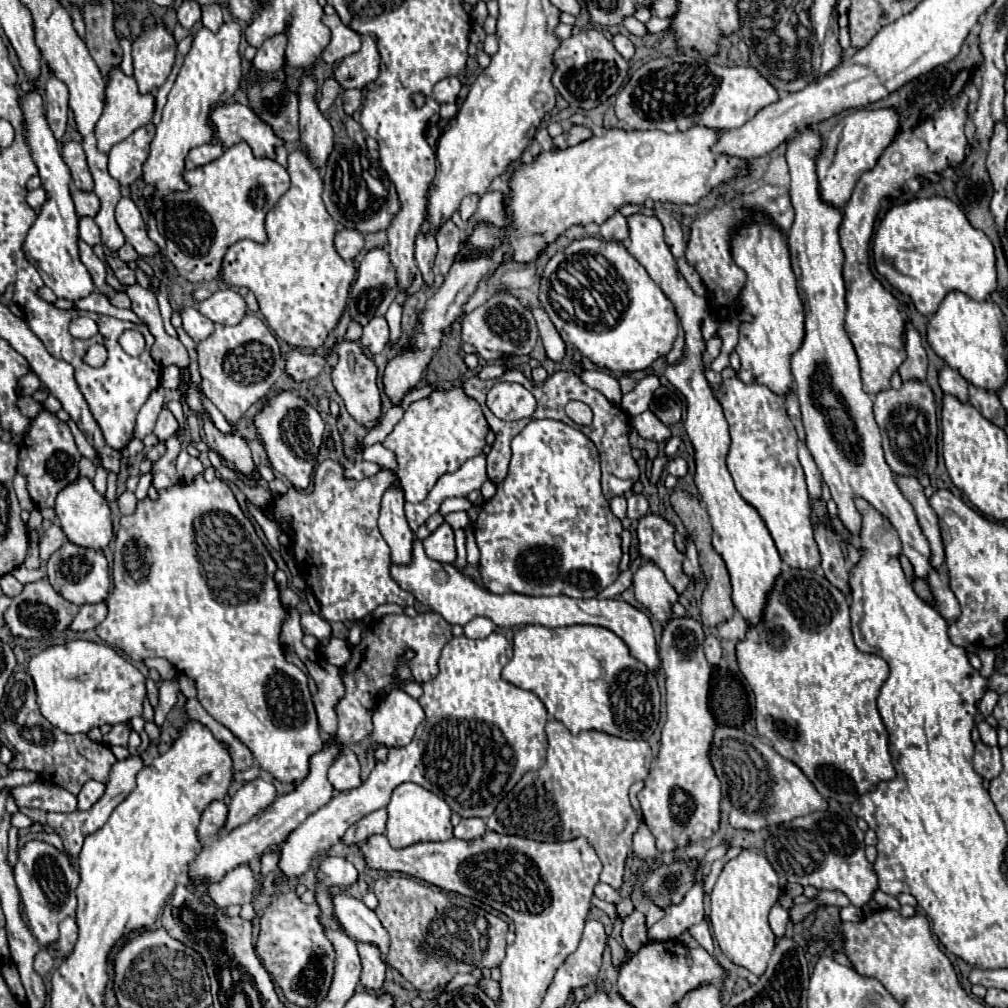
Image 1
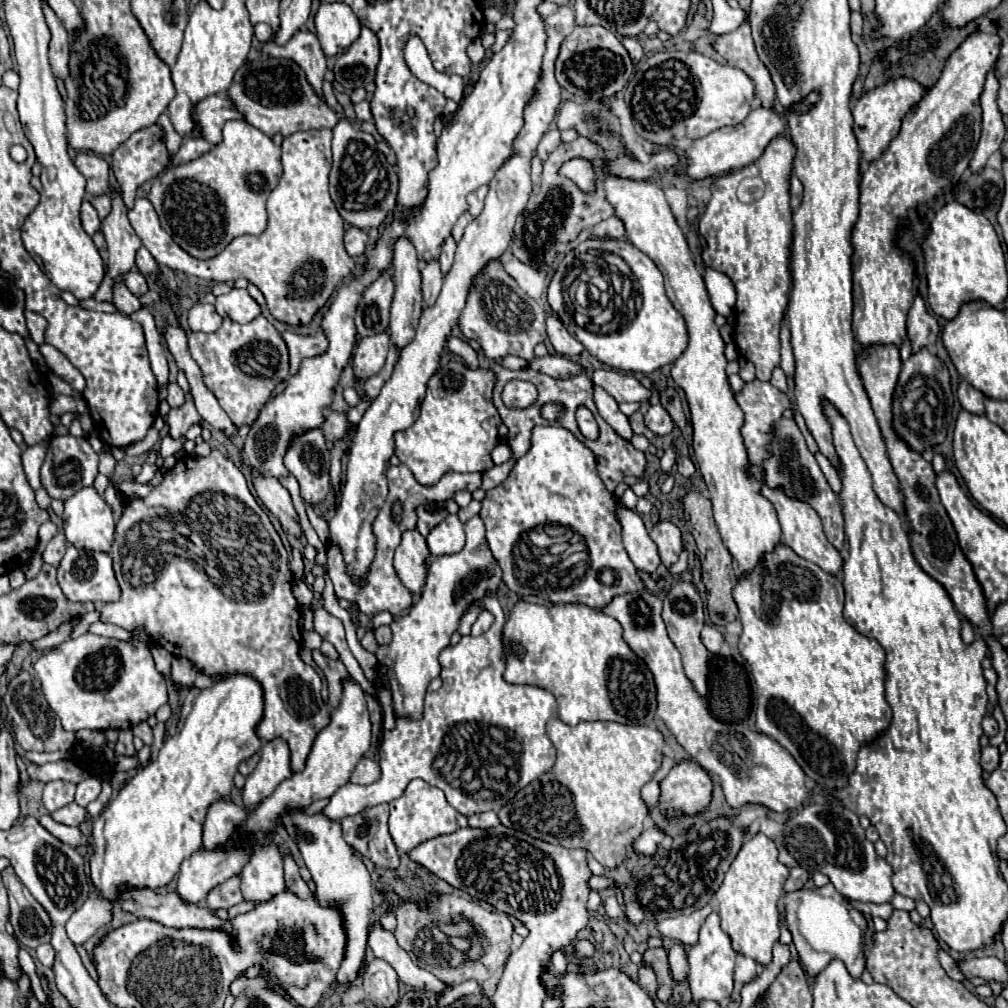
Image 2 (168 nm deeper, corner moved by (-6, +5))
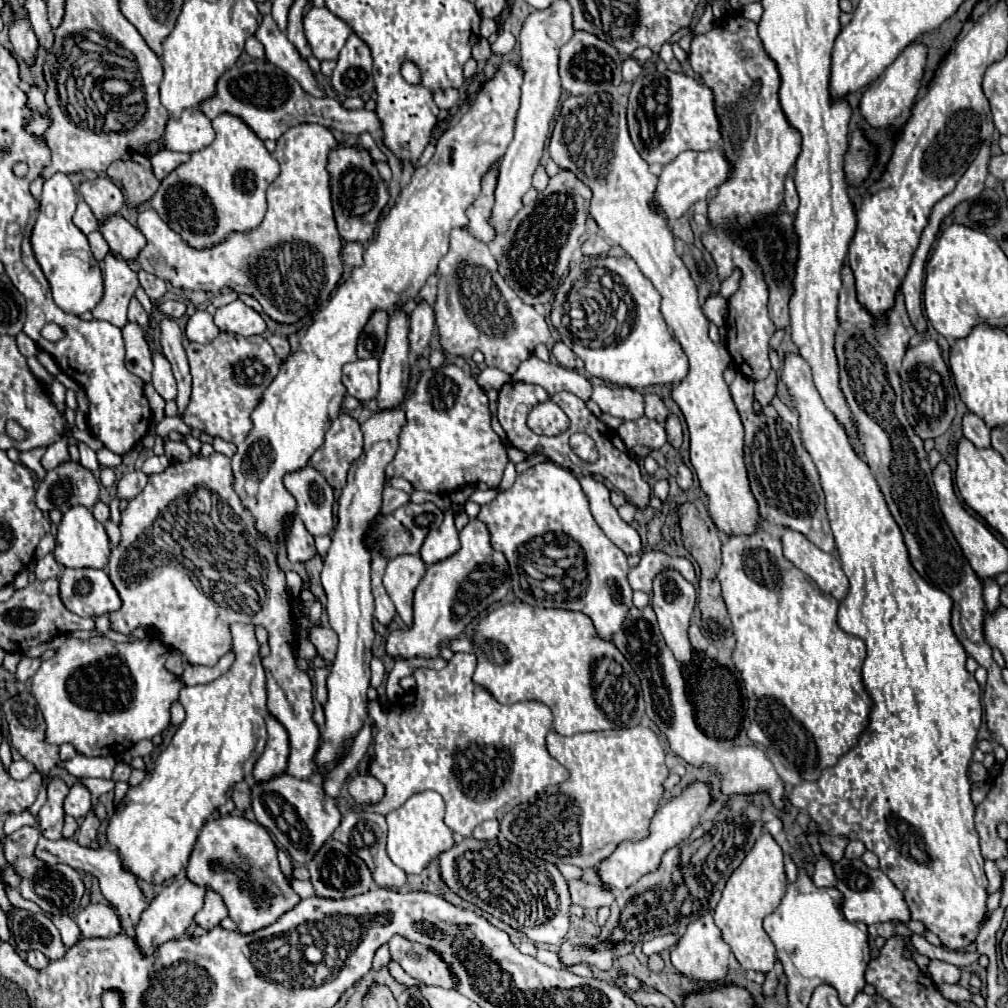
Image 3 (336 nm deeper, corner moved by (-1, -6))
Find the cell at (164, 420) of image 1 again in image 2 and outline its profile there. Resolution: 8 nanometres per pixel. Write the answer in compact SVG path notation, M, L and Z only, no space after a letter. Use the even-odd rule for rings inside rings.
M178 383L168 385L168 397L166 397L170 409L176 409L176 405L184 403L184 391L178 387Z

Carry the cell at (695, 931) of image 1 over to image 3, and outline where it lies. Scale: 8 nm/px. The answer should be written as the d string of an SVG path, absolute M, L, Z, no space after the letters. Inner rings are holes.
M705 914L697 920L693 920L691 924L687 924L683 936L679 938L677 946L671 952L671 962L673 966L683 972L689 978L697 978L697 980L707 980L707 982L715 982L725 978L727 974L727 960L729 960L729 946L723 942L719 928L713 922L711 914Z

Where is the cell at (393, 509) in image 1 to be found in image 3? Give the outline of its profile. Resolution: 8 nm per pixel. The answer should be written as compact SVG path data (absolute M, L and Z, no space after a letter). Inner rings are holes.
M401 554L393 560L389 560L383 584L387 588L389 598L395 604L395 610L399 618L405 622L405 626L411 626L413 620L413 590L423 578L425 562L417 556Z

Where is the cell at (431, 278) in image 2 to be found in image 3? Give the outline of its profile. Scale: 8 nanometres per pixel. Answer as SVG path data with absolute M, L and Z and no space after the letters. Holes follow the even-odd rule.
M427 302L417 304L409 320L409 348L417 358L423 358L435 330L435 312Z

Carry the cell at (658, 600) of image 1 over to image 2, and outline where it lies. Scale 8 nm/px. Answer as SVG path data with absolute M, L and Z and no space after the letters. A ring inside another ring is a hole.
M618 505L618 519L622 525L624 547L630 555L630 561L634 563L634 567L642 569L646 573L656 571L660 565L660 555L658 555L656 543L650 539L648 531L646 531L640 515Z

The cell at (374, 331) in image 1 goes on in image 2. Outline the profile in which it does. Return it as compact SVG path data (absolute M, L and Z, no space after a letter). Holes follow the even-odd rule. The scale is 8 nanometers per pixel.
M378 333L376 337L362 337L354 355L354 373L358 377L372 377L386 361L390 347L390 335Z

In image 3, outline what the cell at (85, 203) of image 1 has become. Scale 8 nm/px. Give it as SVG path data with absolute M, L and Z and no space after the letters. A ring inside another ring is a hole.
M121 216L107 218L99 230L101 230L103 238L107 240L109 248L113 252L119 252L127 260L137 258L145 246L145 236Z

